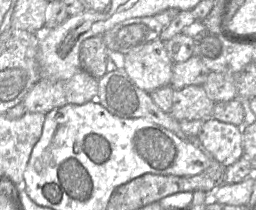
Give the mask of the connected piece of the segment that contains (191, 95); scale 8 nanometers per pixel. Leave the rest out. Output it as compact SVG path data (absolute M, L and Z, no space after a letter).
M198 85L174 90L171 116L177 121L206 120L212 117L215 102Z

